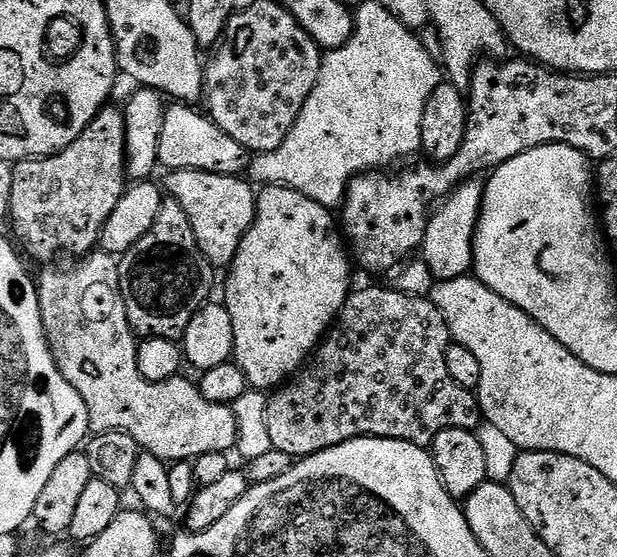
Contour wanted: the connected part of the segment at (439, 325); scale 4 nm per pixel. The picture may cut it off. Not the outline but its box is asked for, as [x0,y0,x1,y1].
[266,286,482,457]

